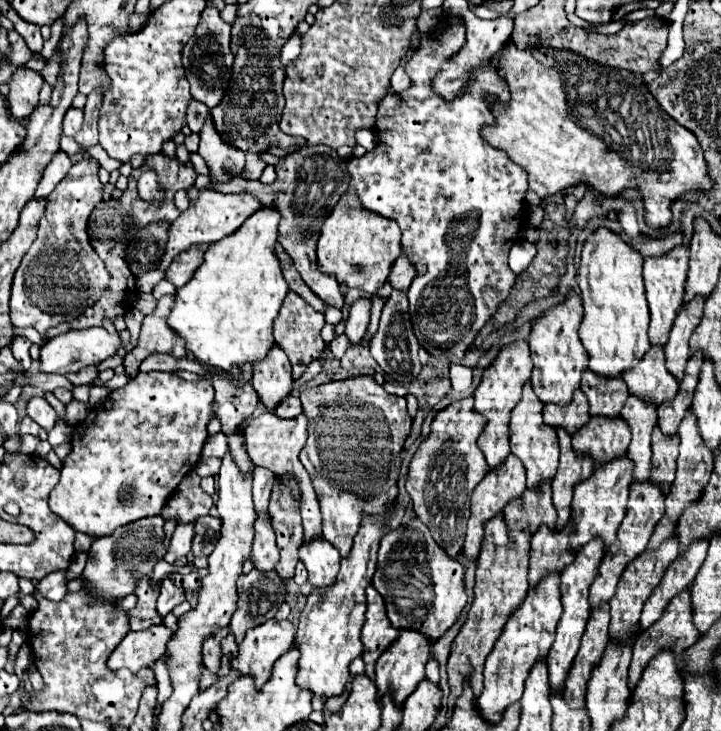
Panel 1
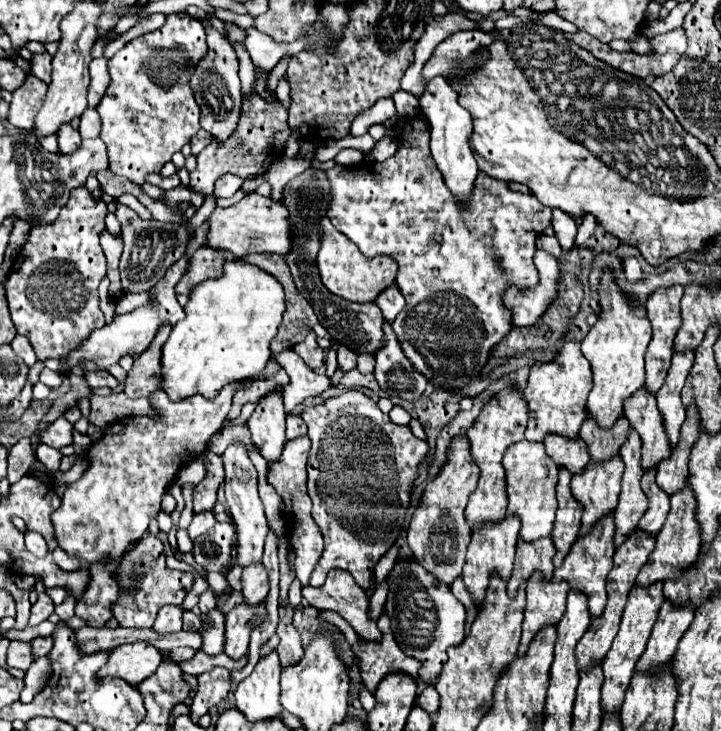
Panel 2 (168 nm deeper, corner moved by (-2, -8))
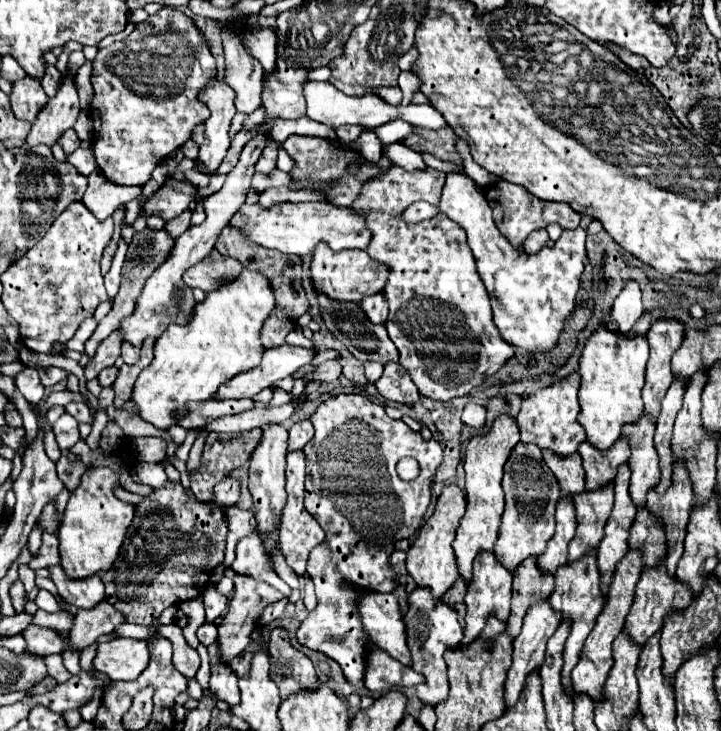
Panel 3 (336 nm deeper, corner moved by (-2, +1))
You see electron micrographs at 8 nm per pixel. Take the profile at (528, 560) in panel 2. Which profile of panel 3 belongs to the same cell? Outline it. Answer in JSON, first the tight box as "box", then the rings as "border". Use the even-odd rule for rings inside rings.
{"box":[507,558,555,638],"border":[[[533,558],[525,560],[517,574],[513,576],[513,600],[511,600],[511,616],[507,620],[507,634],[511,638],[517,638],[517,634],[521,632],[521,624],[523,624],[523,616],[527,614],[527,610],[539,602],[539,600],[547,600],[551,596],[551,592],[555,590],[553,586],[553,576],[551,574],[543,574],[537,568],[537,562]]]}

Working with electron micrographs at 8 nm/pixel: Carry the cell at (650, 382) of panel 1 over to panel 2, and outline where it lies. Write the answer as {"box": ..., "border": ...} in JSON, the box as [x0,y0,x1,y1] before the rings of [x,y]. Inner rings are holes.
{"box":[623,385,669,469],"border":[[[643,385],[631,399],[627,399],[627,407],[623,407],[625,417],[629,419],[631,427],[641,435],[643,441],[643,469],[655,467],[661,459],[669,455],[667,433],[663,431],[663,417],[659,415],[659,407],[655,403],[655,395],[647,391]]]}

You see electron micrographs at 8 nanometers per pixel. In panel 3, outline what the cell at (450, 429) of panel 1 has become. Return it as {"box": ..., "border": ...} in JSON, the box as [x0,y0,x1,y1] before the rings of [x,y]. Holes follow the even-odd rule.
{"box":[407,486,467,600],"border":[[[445,486],[443,494],[439,496],[433,516],[425,520],[423,528],[417,534],[417,540],[413,542],[413,546],[407,550],[407,572],[411,574],[411,578],[415,580],[415,584],[419,588],[429,588],[431,596],[435,600],[439,600],[457,580],[457,564],[455,564],[455,554],[453,554],[453,540],[455,540],[455,532],[459,528],[459,520],[465,512],[467,500],[465,494],[457,488],[457,486]]]}

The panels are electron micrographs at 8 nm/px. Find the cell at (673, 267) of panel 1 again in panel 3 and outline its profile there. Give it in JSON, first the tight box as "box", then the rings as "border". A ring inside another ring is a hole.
{"box":[643,320,683,422],"border":[[[657,320],[653,322],[647,334],[651,358],[647,362],[643,402],[645,402],[645,414],[651,416],[653,422],[657,422],[659,416],[661,398],[665,396],[667,388],[673,382],[671,356],[679,348],[681,340],[683,340],[683,324],[677,320]]]}

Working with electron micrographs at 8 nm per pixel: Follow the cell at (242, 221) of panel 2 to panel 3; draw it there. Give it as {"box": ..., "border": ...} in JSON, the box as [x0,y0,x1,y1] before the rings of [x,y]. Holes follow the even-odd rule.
{"box":[231,202,371,256],"border":[[[283,202],[275,204],[271,210],[263,210],[261,206],[253,204],[241,208],[233,216],[231,226],[243,230],[247,238],[259,246],[297,256],[311,254],[319,242],[325,242],[331,250],[367,250],[371,242],[371,230],[365,226],[365,214],[359,214],[353,208],[333,206],[329,202]]]}

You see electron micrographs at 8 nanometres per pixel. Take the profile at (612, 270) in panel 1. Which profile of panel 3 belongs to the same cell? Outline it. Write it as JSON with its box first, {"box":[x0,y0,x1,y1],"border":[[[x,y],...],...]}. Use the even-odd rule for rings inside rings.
{"box":[577,328,649,452],"border":[[[599,328],[585,344],[581,362],[579,362],[579,374],[581,374],[581,386],[579,386],[579,404],[581,412],[577,416],[577,422],[583,426],[587,434],[587,442],[595,446],[597,450],[605,452],[609,450],[621,436],[621,428],[625,424],[637,422],[643,416],[643,400],[641,390],[645,384],[645,364],[649,358],[649,344],[645,338],[629,338],[621,334],[613,334],[607,328]]]}

